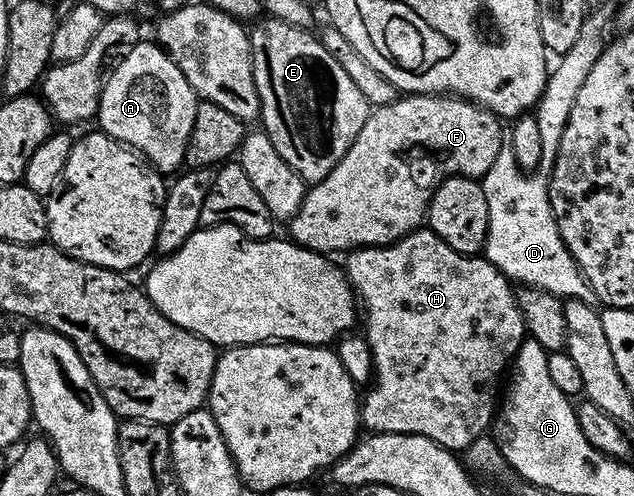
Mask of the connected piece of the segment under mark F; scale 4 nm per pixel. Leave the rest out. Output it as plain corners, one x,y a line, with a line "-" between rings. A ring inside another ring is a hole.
450,94
396,97
394,102
376,106
368,113
361,132
357,132
357,140
349,144
349,152
341,156
337,168
308,189
301,208
289,219
290,241
328,256
396,242
424,225
431,197
446,178
482,179
504,145
505,126
499,115
476,102

